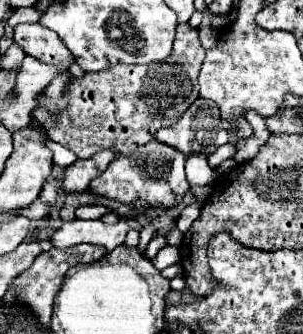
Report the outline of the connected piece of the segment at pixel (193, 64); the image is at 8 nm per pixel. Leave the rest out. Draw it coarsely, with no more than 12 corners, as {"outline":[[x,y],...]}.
{"outline":[[178,24],[146,67],[72,79],[48,137],[90,159],[132,155],[196,101],[206,51]]}

